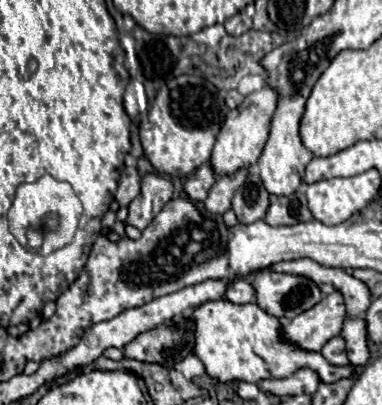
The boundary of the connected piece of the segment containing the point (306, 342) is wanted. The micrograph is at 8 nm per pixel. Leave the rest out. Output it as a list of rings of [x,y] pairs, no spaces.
[[[332,293],[312,309],[282,321],[282,337],[304,351],[320,351],[328,339],[340,333],[344,317],[346,309],[342,297],[340,293]]]

